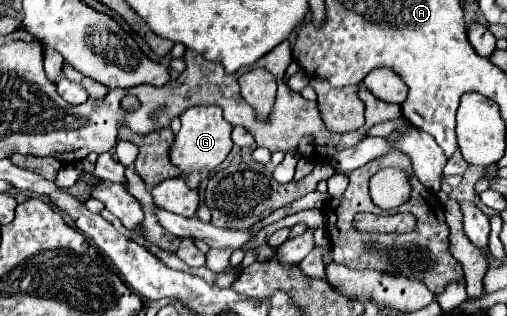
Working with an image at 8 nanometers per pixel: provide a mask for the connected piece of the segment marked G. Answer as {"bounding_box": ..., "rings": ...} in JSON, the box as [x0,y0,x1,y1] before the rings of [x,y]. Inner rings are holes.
{"bounding_box":[169,106,233,190],"rings":[[[193,106],[181,114],[181,130],[175,134],[175,140],[169,148],[169,160],[179,168],[179,176],[191,190],[199,190],[209,172],[227,158],[233,148],[231,130],[233,126],[223,118],[219,106]]]}

